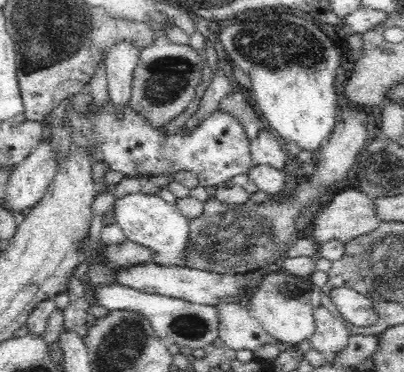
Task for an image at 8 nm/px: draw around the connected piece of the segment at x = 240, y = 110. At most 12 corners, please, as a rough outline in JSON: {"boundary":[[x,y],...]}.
{"boundary":[[232,89],[219,103],[232,114],[252,141],[264,123],[246,99],[246,91]]}

